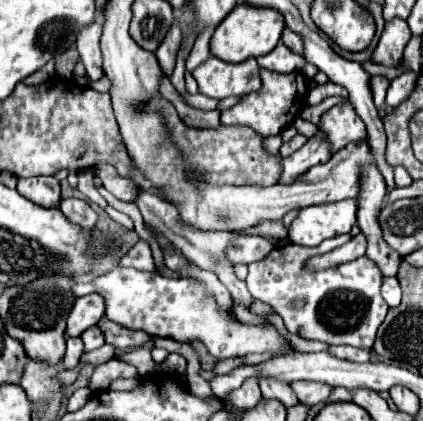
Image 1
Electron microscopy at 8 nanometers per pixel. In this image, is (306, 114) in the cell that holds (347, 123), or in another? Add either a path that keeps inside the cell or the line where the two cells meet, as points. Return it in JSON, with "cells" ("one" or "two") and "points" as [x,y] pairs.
{"cells":"two","points":[[317,125],[319,125],[321,116],[325,112],[328,112],[330,109]]}

